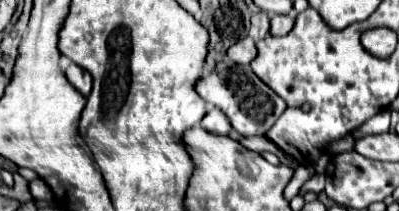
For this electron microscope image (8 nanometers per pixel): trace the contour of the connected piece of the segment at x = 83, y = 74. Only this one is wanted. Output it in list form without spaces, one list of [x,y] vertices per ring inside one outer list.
[[[69,64],[69,68],[65,70],[69,82],[83,94],[83,96],[89,96],[91,92],[91,74],[87,74],[87,70],[83,70],[81,66],[77,64]]]

